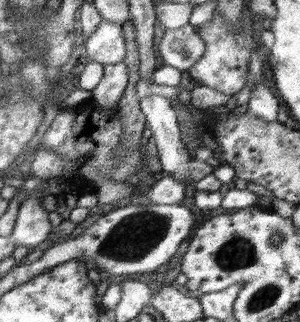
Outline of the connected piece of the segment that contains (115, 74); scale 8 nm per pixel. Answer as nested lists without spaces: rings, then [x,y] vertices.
[[[116,63],[104,66],[102,80],[94,91],[92,91],[92,98],[94,102],[100,106],[116,105],[128,83],[128,69],[123,63]]]

